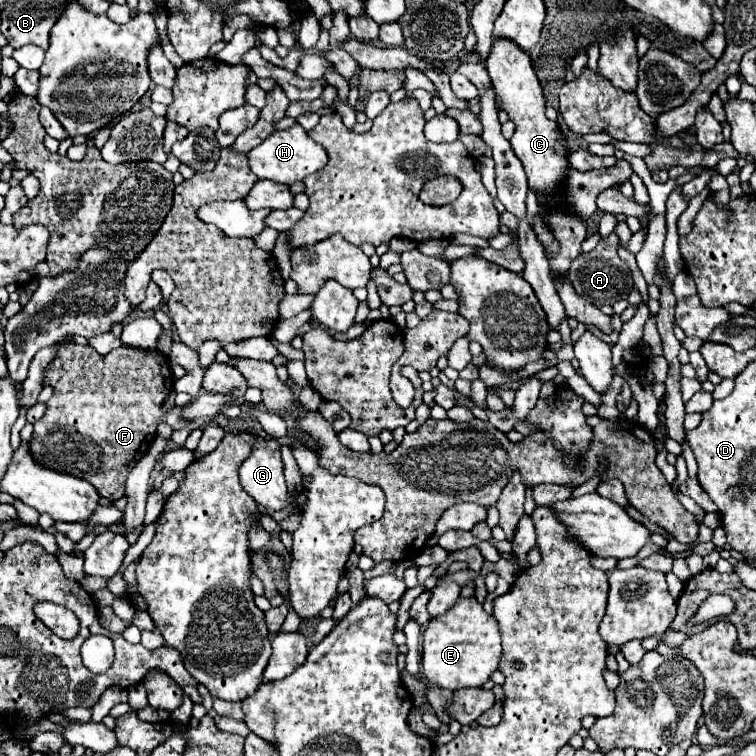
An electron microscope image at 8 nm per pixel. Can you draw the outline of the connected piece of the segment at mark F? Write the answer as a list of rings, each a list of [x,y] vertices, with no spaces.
[[[65,344],[47,364],[43,384],[53,388],[53,396],[47,400],[45,416],[35,422],[31,442],[35,460],[87,480],[111,502],[119,500],[129,468],[157,434],[161,406],[173,388],[167,356],[129,346],[101,356],[91,346]]]

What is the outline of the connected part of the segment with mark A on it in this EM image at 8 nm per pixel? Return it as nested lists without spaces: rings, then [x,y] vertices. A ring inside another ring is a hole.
[[[613,232],[613,234],[609,234],[609,238],[599,240],[599,244],[597,244],[597,248],[593,252],[581,254],[573,262],[573,268],[569,272],[569,282],[575,288],[575,292],[579,296],[583,296],[585,300],[589,300],[591,304],[595,304],[595,306],[603,306],[603,304],[613,306],[617,300],[627,300],[629,292],[633,290],[631,270],[619,258],[617,246],[619,246],[619,236]]]

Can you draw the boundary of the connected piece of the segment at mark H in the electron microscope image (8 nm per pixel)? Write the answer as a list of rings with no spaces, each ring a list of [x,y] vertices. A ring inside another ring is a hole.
[[[293,124],[287,130],[279,130],[273,132],[269,138],[265,138],[259,146],[255,146],[249,154],[249,168],[257,178],[267,178],[279,184],[295,184],[299,180],[303,180],[305,176],[321,170],[327,164],[327,152],[325,148],[321,148],[317,142],[313,142],[305,128],[299,124]]]

